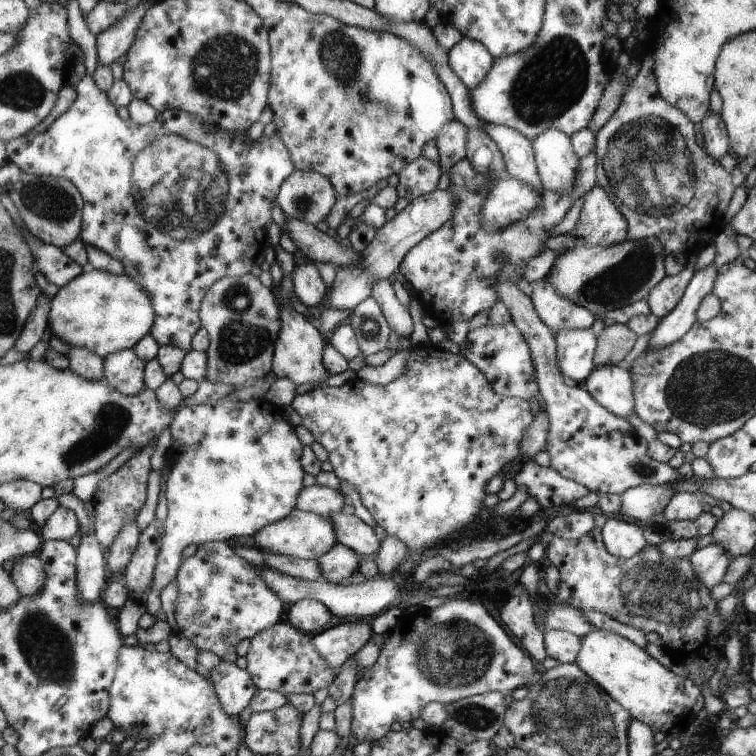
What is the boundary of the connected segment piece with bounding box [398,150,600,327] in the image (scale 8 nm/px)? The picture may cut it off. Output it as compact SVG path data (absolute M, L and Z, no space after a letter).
M595 150L580 159L579 177L576 177L575 186L567 195L560 195L557 191L544 190L542 192L542 204L534 209L526 218L508 226L501 231L490 232L481 225L480 213L484 202L487 201L489 190L489 178L474 169L474 164L467 156L458 161L448 170L450 184L447 188L455 199L452 216L438 228L415 244L400 263L399 270L410 286L413 288L418 300L423 306L425 317L430 316L438 321L440 327L452 322L468 322L475 314L483 310L489 310L499 300L499 286L497 283L520 284L523 278L526 263L537 254L547 248L546 242L552 237L552 228L560 223L574 202L585 192L588 192L598 181L597 167L600 162Z

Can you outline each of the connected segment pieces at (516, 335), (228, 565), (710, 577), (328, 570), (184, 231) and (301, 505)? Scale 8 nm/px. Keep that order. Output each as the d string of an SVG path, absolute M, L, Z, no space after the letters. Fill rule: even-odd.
M512 321L505 325L487 324L475 331L468 331L465 341L459 346L459 354L487 375L497 393L505 397L518 397L528 402L532 397L541 400L530 344Z
M208 541L198 545L195 554L181 561L177 570L178 594L175 601L175 620L182 636L198 650L214 652L221 660L235 663L236 646L241 640L252 640L261 630L275 625L282 618L284 601L268 586L256 566L238 556L227 541Z
M716 543L698 548L689 556L699 581L709 589L723 582L732 558L724 547Z
M342 543L334 545L326 554L317 558L322 579L340 583L359 568L360 556Z
M84 75L76 84L77 97L74 104L60 116L60 118L43 133L28 133L27 135L15 138L9 142L9 158L19 164L28 174L39 177L60 177L71 180L83 195L83 224L80 239L86 245L98 247L101 251L116 257L125 268L125 274L136 280L151 296L151 301L155 310L155 321L152 323L150 334L156 339L161 347L163 344L181 348L185 353L190 352L194 347L191 345L192 339L203 323L199 315L202 308L203 298L207 296L207 290L215 284L219 278L235 277L250 273L262 254L262 247L266 245L266 225L270 222L270 206L278 194L280 185L294 172L295 166L291 157L291 152L274 133L270 138L260 138L252 146L247 148L244 144L244 133L229 133L214 130L212 124L208 125L196 115L180 109L168 109L158 113L158 116L148 124L140 125L132 119L122 120L116 111L116 106L110 101L107 92L100 90L98 83L92 76ZM130 192L136 196L132 198Z
M316 483L304 487L297 498L295 508L319 515L340 513L342 508L349 504L349 499L340 490Z

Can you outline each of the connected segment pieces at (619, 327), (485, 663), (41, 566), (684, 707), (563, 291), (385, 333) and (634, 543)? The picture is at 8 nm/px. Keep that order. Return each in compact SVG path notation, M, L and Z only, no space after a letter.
M614 323L604 327L598 335L595 366L619 364L636 342L637 334L627 323Z
M451 599L440 607L423 608L413 614L404 611L396 625L384 634L388 639L380 647L378 660L367 668L367 672L354 685L351 735L359 742L378 741L384 734L391 732L393 722L412 722L429 702L445 705L490 691L506 695L516 688L526 686L528 678L537 672L534 660L510 640L506 630L502 630L502 626L486 612L486 608L470 600Z
M32 555L16 561L12 574L16 584L23 591L23 596L34 597L43 586L46 586L48 580L45 562L41 555Z
M594 629L581 638L579 655L575 662L587 672L616 702L631 712L634 720L647 724L654 732L679 734L696 720L698 712L704 707L701 687L691 678L681 677L656 661L644 647L639 647L630 639L604 629Z
M653 238L622 241L609 247L590 245L574 246L556 257L545 280L558 294L586 307L593 315L600 316L609 310L619 309L645 299L648 293L666 276L666 252Z
M372 296L365 298L354 308L350 326L356 333L359 347L365 356L384 350L392 332L382 307Z
M608 518L602 532L607 551L616 557L632 558L647 545L641 528L620 518Z

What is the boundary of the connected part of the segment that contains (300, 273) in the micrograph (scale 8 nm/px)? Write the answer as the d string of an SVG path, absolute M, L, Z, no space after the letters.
M308 259L306 264L296 265L293 278L295 282L293 291L302 304L305 304L308 308L323 305L328 287L312 261Z

